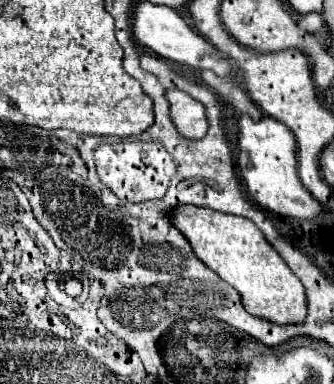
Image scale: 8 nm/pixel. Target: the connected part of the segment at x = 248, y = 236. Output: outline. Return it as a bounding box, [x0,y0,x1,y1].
[172,206,306,324]

